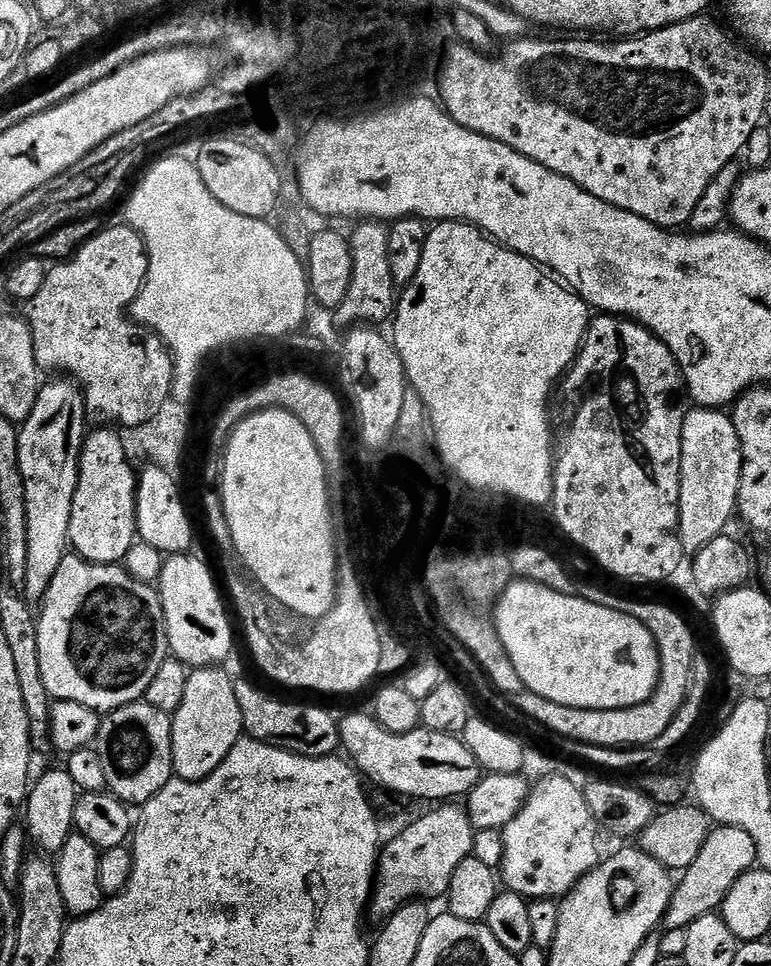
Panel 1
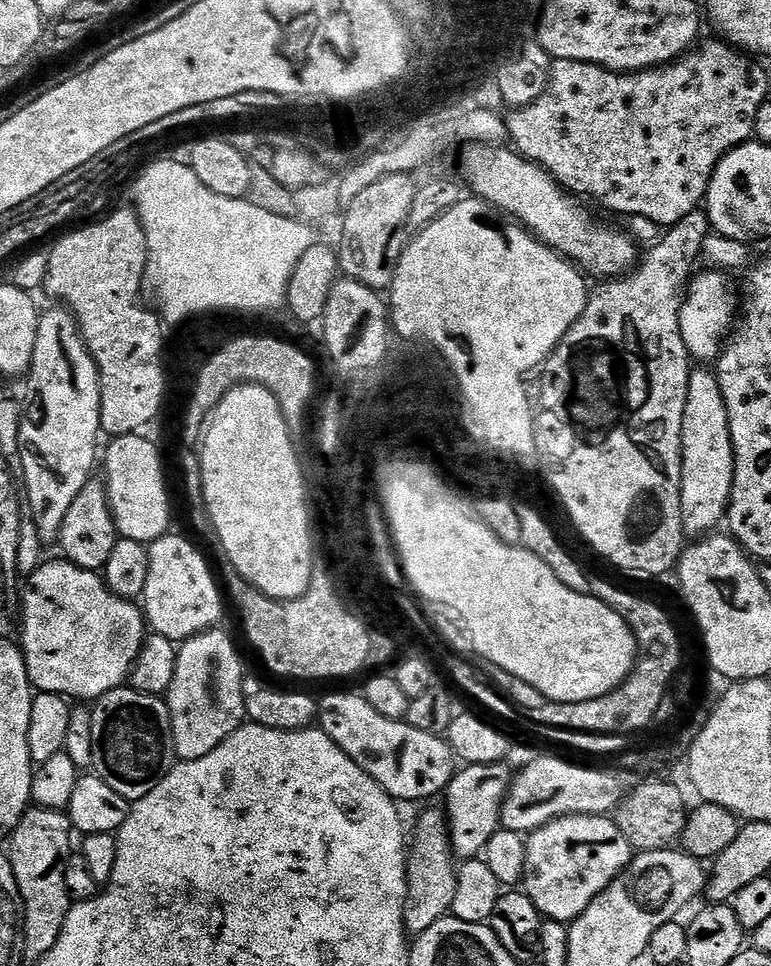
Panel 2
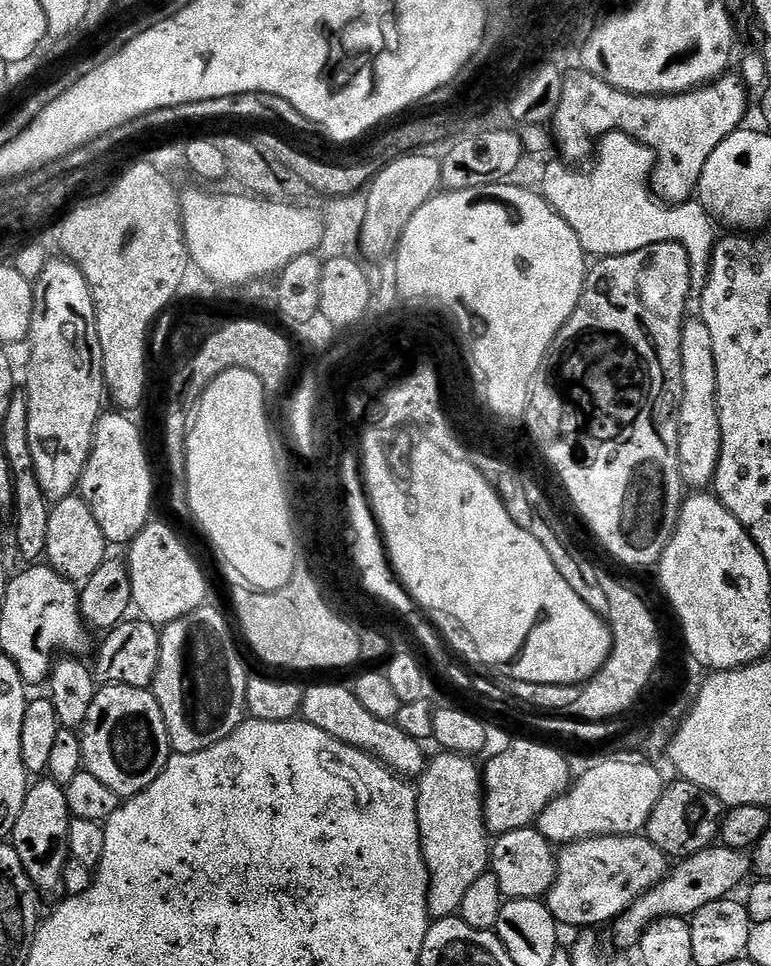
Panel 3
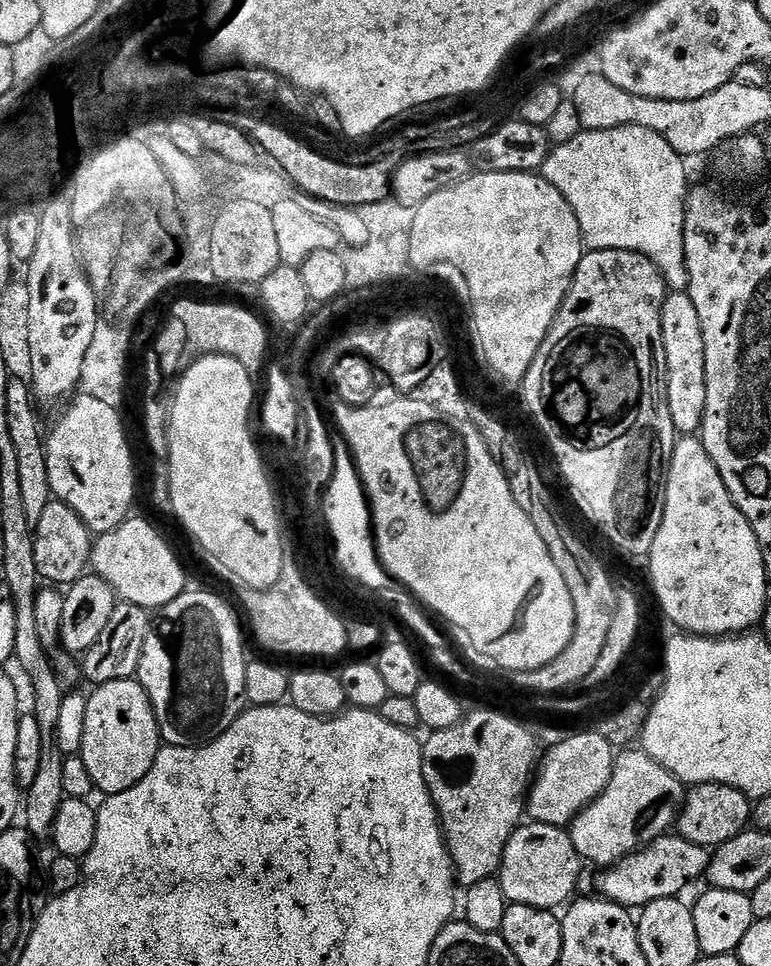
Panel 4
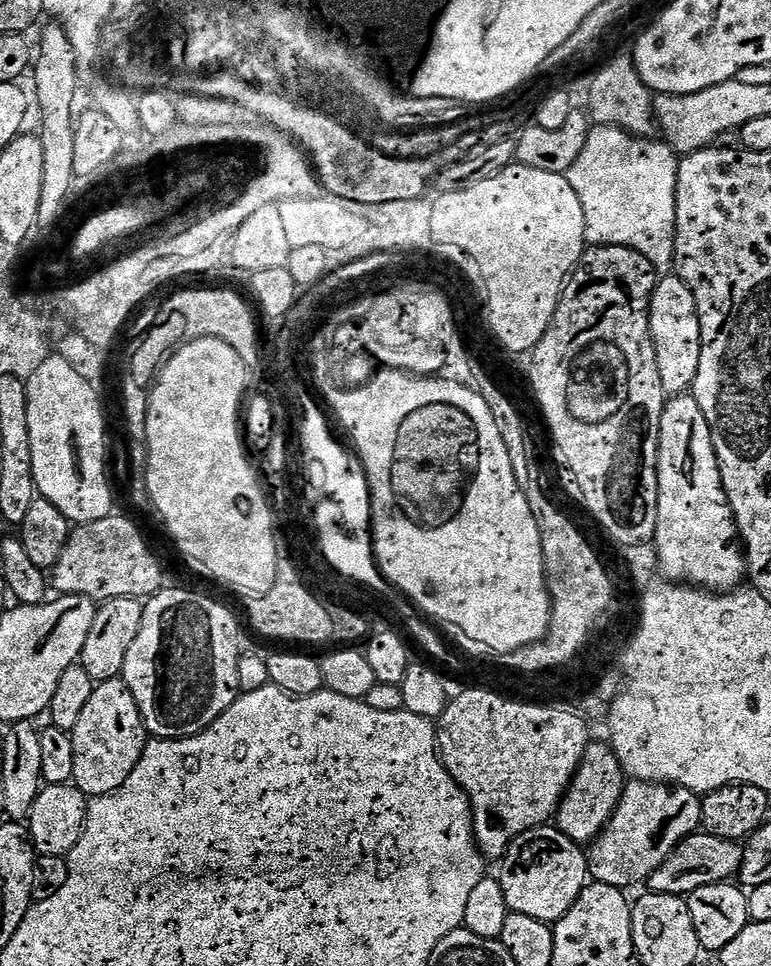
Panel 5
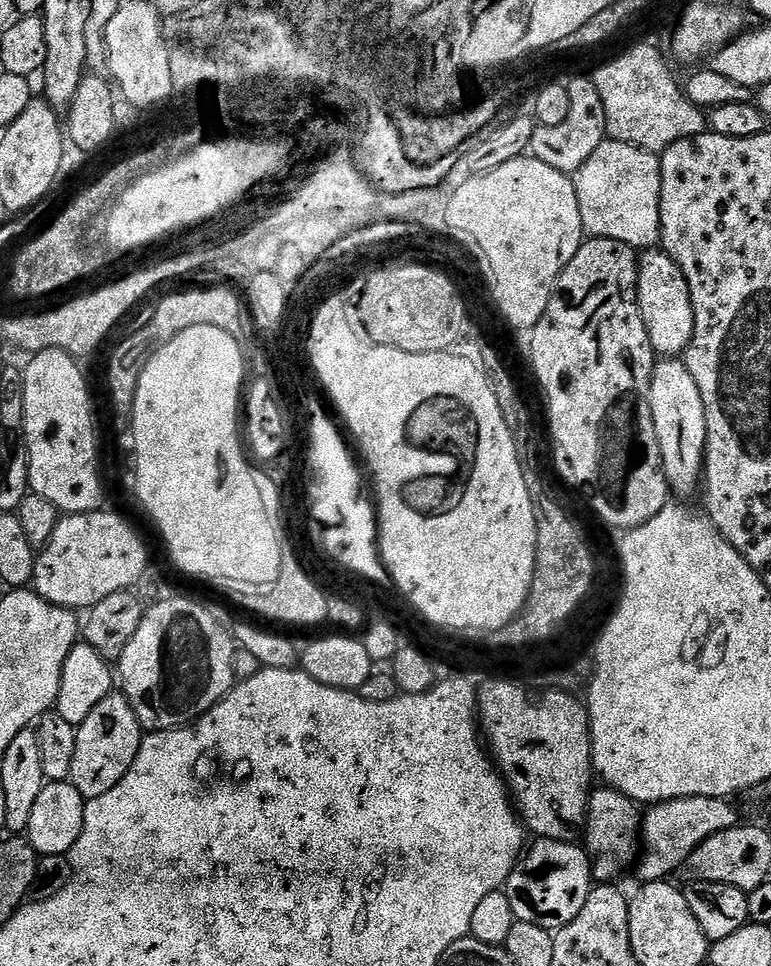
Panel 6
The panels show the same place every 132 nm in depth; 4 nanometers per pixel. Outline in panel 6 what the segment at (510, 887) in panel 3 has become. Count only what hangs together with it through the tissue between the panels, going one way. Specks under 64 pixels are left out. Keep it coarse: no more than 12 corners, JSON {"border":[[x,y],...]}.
{"border":[[537,839],[506,891],[517,920],[558,930],[594,887],[576,842]]}

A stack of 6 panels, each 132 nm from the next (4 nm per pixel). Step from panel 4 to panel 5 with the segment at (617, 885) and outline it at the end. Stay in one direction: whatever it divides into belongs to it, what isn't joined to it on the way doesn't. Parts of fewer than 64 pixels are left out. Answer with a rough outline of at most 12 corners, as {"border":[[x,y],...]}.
{"border":[[701,830],[654,870],[647,887],[686,898],[731,881],[743,847]]}

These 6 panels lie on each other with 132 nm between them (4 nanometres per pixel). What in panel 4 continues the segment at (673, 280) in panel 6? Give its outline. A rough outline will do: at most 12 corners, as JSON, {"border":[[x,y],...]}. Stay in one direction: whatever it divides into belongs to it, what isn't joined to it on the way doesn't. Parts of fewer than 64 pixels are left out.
{"border":[[687,292],[660,317],[666,398],[677,433],[706,414],[706,342]]}

